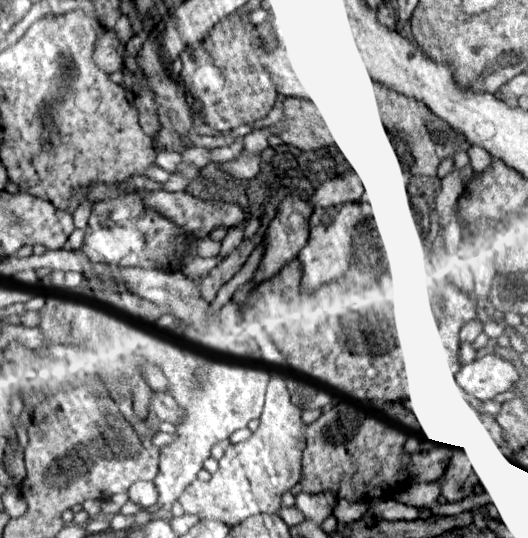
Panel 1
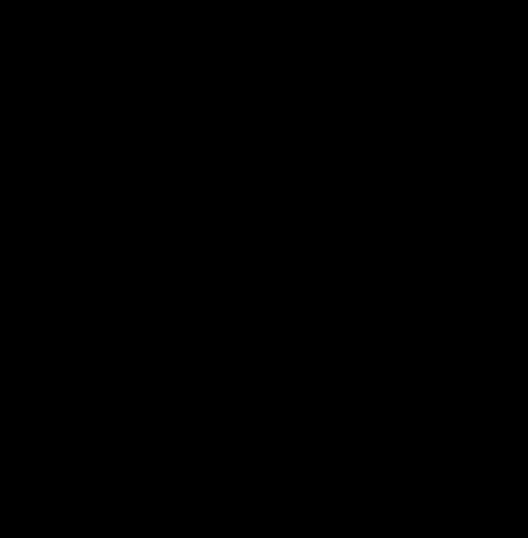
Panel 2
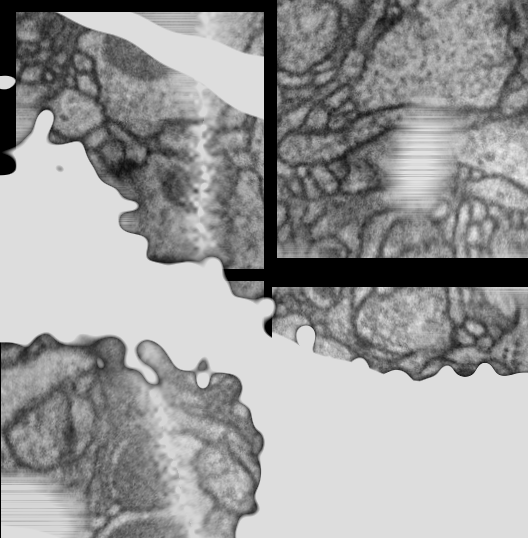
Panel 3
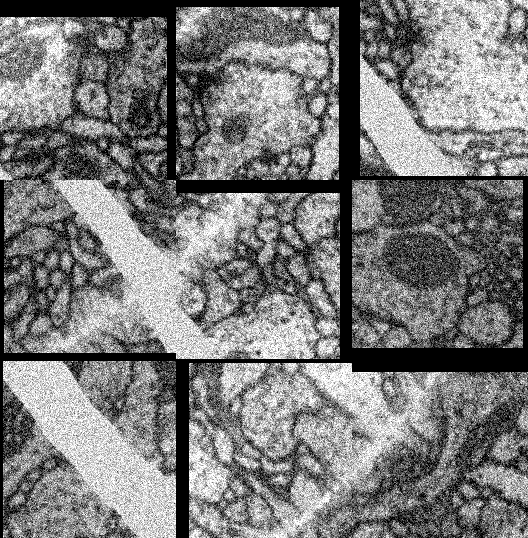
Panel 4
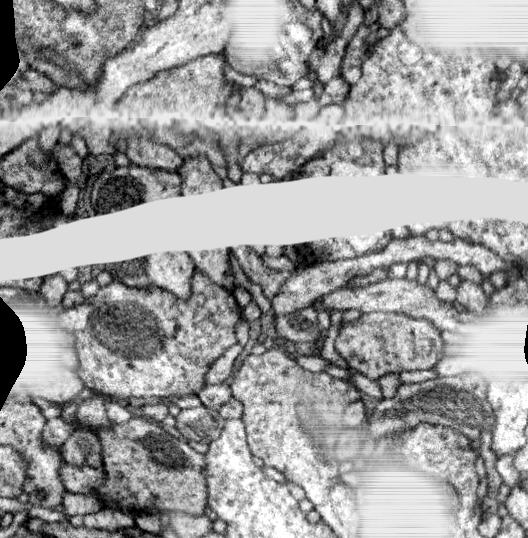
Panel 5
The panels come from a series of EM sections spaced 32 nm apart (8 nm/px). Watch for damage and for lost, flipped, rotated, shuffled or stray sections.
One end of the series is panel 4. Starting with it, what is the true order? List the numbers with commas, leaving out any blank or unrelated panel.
4, 3, 5, 1

